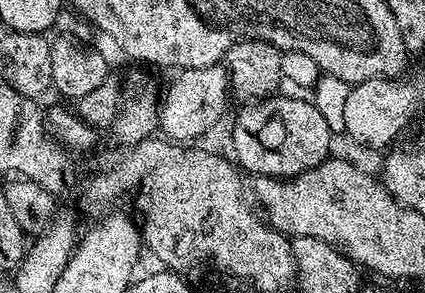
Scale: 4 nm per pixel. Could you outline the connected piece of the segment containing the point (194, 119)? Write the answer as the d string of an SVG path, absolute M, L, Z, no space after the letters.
M218 64L207 68L182 70L165 94L165 103L159 106L159 130L168 141L178 144L193 144L196 138L204 136L217 126L217 121L225 114L231 103L229 71Z

